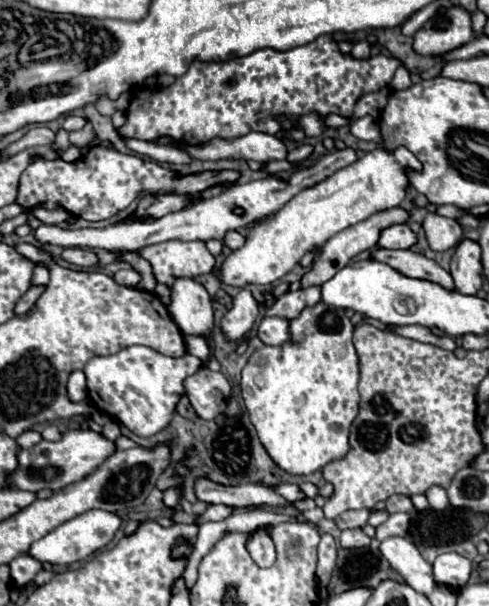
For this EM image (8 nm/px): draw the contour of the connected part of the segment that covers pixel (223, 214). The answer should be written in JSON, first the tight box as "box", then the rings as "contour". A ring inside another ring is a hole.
{"box":[34,146,358,252],"contour":[[[346,146],[344,150],[334,150],[330,154],[324,154],[312,166],[304,166],[304,168],[292,172],[292,176],[288,180],[268,176],[268,178],[248,182],[248,184],[234,184],[228,190],[224,190],[218,198],[202,200],[198,204],[186,206],[180,212],[166,214],[166,216],[162,216],[158,220],[152,220],[152,222],[116,222],[116,224],[106,226],[106,228],[84,228],[84,230],[70,230],[70,228],[42,224],[34,230],[34,236],[40,244],[54,244],[54,246],[62,246],[62,248],[70,248],[70,246],[104,248],[104,250],[112,250],[112,252],[124,252],[124,250],[126,252],[138,252],[146,246],[168,242],[168,240],[202,240],[202,242],[224,240],[228,230],[238,230],[238,228],[254,224],[256,220],[262,220],[262,218],[268,218],[268,216],[276,214],[300,190],[318,184],[320,180],[328,178],[336,170],[340,170],[340,168],[344,168],[344,166],[356,162],[356,160],[358,160],[356,150]],[[236,208],[240,208],[242,214],[236,214]]]}

